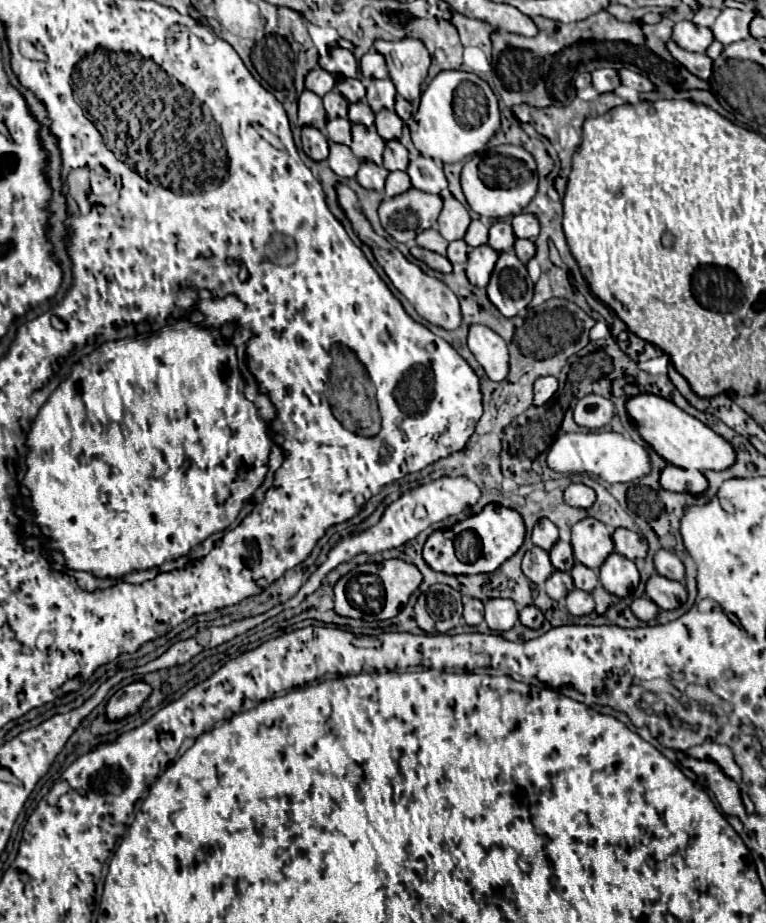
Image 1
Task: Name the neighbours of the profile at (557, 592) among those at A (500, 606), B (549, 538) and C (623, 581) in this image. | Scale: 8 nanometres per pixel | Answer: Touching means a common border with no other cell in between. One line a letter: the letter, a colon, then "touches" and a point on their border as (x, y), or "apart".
A: apart
B: apart
C: apart

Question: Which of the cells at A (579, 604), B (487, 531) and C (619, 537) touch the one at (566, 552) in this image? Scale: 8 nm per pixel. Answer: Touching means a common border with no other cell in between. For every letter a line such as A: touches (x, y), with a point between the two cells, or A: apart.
A: apart
B: apart
C: apart

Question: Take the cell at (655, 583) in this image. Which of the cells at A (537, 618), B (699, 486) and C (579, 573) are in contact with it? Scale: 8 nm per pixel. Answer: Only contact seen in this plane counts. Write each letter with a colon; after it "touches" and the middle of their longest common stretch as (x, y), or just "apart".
A: apart
B: apart
C: apart

